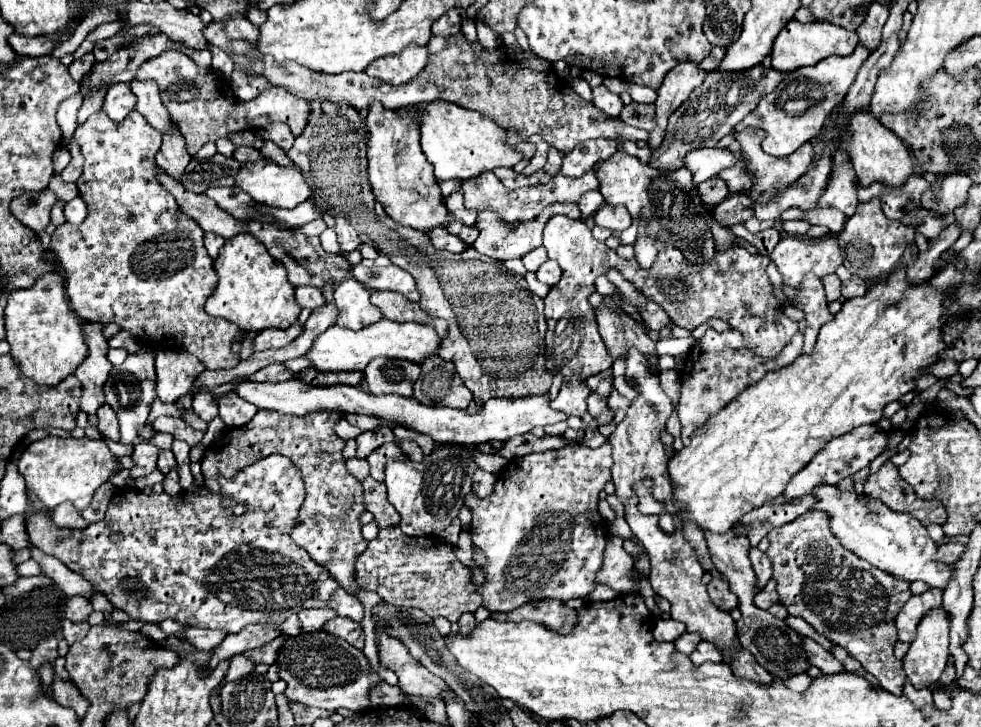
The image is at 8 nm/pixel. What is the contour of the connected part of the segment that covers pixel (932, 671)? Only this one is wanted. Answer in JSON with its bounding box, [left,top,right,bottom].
[903,609,949,689]

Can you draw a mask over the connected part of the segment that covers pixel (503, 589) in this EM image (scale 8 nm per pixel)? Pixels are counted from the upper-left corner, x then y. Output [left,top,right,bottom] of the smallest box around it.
[465,443,611,613]

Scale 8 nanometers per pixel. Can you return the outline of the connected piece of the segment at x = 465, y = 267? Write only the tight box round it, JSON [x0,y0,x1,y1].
[287,103,551,403]

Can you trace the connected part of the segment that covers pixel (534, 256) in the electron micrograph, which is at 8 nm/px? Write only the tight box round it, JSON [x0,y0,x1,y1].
[523,247,547,271]

